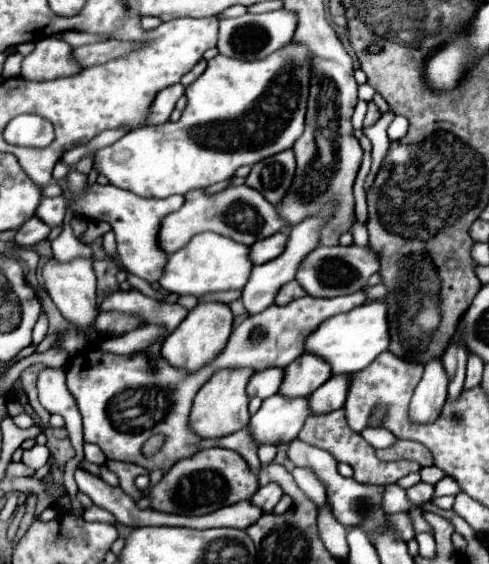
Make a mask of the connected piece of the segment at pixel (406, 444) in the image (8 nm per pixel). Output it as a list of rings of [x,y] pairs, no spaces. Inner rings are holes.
[[[398,440],[393,447],[377,449],[377,457],[385,461],[393,459],[413,459],[421,467],[433,465],[433,455],[423,444],[411,440]]]

